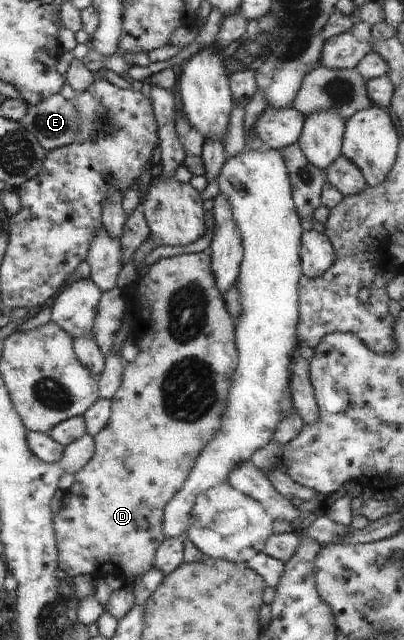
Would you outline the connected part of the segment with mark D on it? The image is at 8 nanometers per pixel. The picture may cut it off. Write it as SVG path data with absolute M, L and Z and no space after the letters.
M210 250L200 253L186 253L175 257L164 257L158 263L150 267L150 271L139 277L133 284L134 295L127 297L127 304L130 312L133 313L133 333L131 338L133 343L139 347L139 354L135 360L125 365L122 377L122 387L116 397L112 399L113 413L110 423L102 429L95 438L97 442L96 455L84 469L80 469L75 476L75 482L64 492L62 507L58 509L55 516L56 540L60 547L60 568L68 576L88 574L94 581L107 578L108 575L117 577L123 581L123 585L130 590L132 583L140 579L140 575L146 575L148 571L156 570L156 557L160 549L167 540L164 535L164 521L167 506L175 499L176 493L188 482L188 475L192 474L192 467L196 466L196 459L203 454L204 449L212 439L216 438L216 433L220 431L224 420L224 411L228 408L228 391L232 389L232 375L236 373L238 367L239 352L236 349L235 321L231 312L228 311L225 297L220 293L216 285L216 275L212 271L212 261Z

